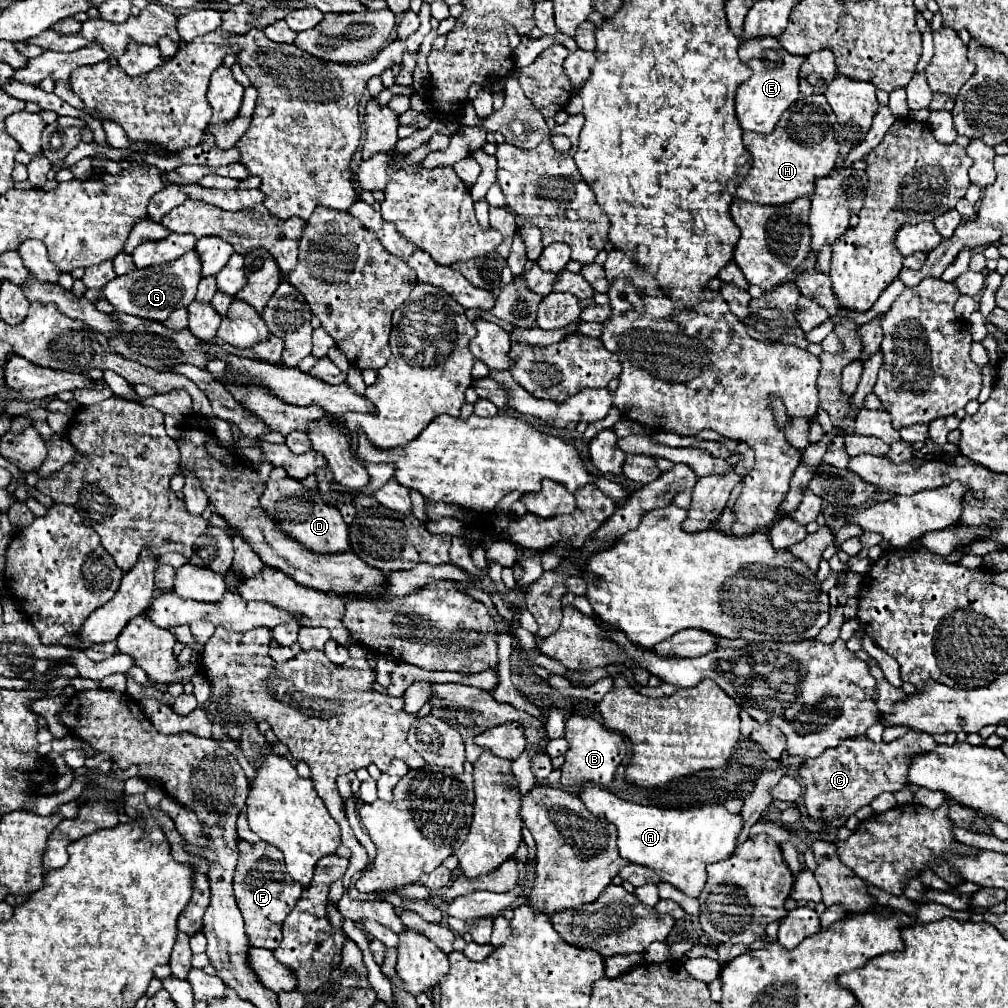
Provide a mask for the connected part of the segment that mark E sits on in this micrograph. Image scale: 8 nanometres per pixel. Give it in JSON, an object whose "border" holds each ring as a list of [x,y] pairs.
{"border":[[[752,38],[740,44],[738,54],[744,62],[752,62],[752,78],[744,84],[740,84],[736,92],[736,116],[740,120],[742,130],[752,130],[760,134],[770,134],[784,114],[784,110],[798,100],[798,70],[806,58],[792,56],[786,50],[782,50],[778,38]]]}

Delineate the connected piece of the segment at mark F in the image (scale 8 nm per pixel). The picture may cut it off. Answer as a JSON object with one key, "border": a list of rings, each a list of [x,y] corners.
{"border":[[[246,840],[238,842],[238,866],[234,872],[234,894],[236,894],[238,908],[246,922],[246,934],[254,948],[274,950],[278,942],[282,940],[282,930],[280,930],[282,920],[286,918],[286,914],[290,914],[290,910],[298,902],[304,888],[298,886],[298,882],[294,882],[286,872],[280,876],[272,874],[272,868],[268,864],[280,864],[280,866],[284,864],[282,852],[276,846],[268,842],[258,842],[258,844],[250,844]]]}

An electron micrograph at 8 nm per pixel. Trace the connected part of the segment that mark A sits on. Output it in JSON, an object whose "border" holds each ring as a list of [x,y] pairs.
{"border":[[[586,782],[582,786],[584,786],[584,790],[580,792],[580,798],[582,798],[584,806],[594,814],[606,816],[606,820],[618,828],[620,856],[634,862],[634,864],[642,864],[642,866],[652,868],[664,882],[670,882],[672,886],[676,886],[678,890],[682,890],[684,894],[694,896],[694,898],[700,896],[700,892],[706,884],[706,866],[734,854],[736,840],[744,828],[742,816],[728,812],[722,804],[712,804],[712,806],[704,804],[704,806],[692,806],[686,810],[662,810],[656,806],[640,806],[634,802],[626,802],[626,800],[598,788],[598,786],[592,786],[590,782]]]}

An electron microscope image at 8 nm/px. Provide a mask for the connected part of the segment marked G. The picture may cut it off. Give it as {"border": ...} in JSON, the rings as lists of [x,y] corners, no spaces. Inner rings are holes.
{"border":[[[190,250],[188,254],[180,256],[174,262],[148,266],[148,268],[134,270],[130,274],[114,278],[112,282],[104,286],[104,296],[122,314],[150,318],[154,322],[164,322],[176,308],[186,308],[194,300],[196,286],[202,278],[200,268],[202,268],[202,262],[198,258],[198,252]]]}

